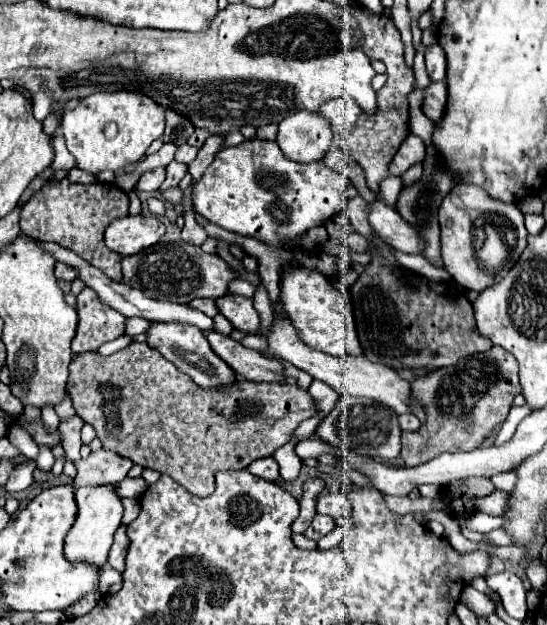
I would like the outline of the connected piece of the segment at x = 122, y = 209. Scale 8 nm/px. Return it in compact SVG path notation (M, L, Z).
M64 180L60 184L46 184L32 196L32 200L22 208L20 226L22 234L44 242L58 242L60 246L82 256L94 268L106 272L106 276L112 280L122 280L122 256L106 248L104 230L112 220L124 218L128 214L128 204L130 200L126 192L116 184L96 182L84 186Z

